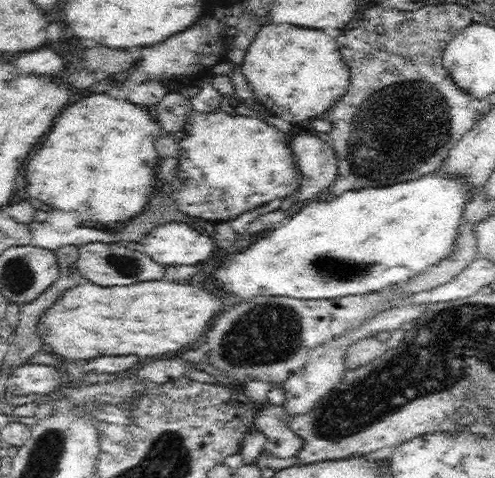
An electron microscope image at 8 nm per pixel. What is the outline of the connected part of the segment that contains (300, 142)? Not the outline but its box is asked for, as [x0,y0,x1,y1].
[289,134,337,198]

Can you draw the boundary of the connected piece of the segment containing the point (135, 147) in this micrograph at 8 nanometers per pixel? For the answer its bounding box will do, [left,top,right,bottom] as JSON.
[24,94,164,220]

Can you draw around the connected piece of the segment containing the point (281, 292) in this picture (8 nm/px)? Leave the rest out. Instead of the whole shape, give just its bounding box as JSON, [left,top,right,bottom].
[210,173,471,300]

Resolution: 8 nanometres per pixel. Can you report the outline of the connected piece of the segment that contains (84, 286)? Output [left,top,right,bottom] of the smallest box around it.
[33,280,220,362]

